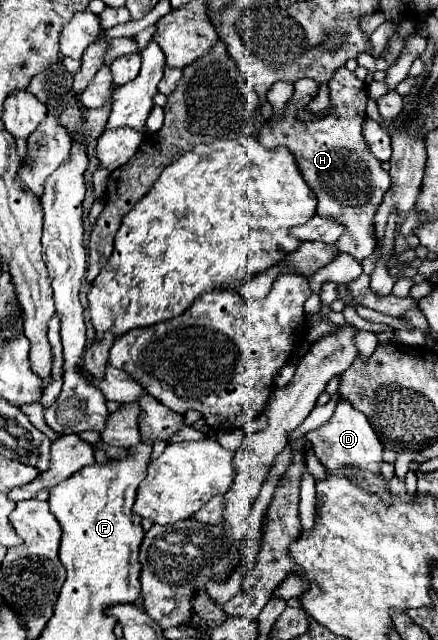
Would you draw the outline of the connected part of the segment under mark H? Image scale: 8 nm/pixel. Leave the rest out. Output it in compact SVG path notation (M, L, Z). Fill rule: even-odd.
M342 66L338 68L338 72L334 72L328 88L334 112L322 116L320 120L302 122L298 120L298 110L304 108L306 96L314 96L314 80L296 80L294 94L284 108L284 116L278 120L268 120L262 126L258 140L266 148L286 146L294 154L306 184L310 184L310 190L318 198L316 214L322 218L332 218L346 228L346 232L338 238L338 252L346 252L362 262L376 250L374 212L378 210L384 192L390 188L390 176L380 168L380 160L370 152L362 138L368 100L366 84L358 80L356 74L346 66Z

